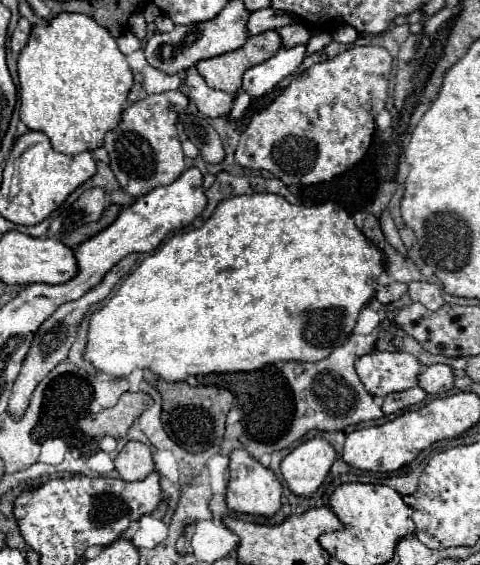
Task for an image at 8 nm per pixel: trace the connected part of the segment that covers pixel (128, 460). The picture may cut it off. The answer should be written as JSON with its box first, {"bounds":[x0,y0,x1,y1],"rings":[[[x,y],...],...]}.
{"bounds":[116,441,154,481],"rings":[[[130,441],[116,457],[116,471],[124,481],[142,481],[154,471],[152,451],[140,441]]]}

